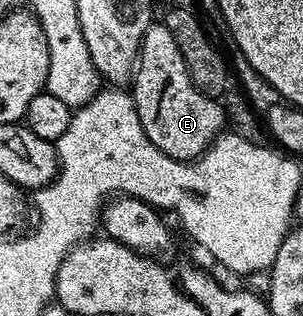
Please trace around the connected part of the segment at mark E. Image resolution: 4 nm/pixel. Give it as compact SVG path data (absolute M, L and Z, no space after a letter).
M151 22L143 35L132 76L132 94L134 108L144 133L148 133L148 141L173 159L197 159L227 126L223 104L200 93L200 89L192 85L184 57L180 57L180 49L176 49L176 41L172 33L168 33L165 22Z

